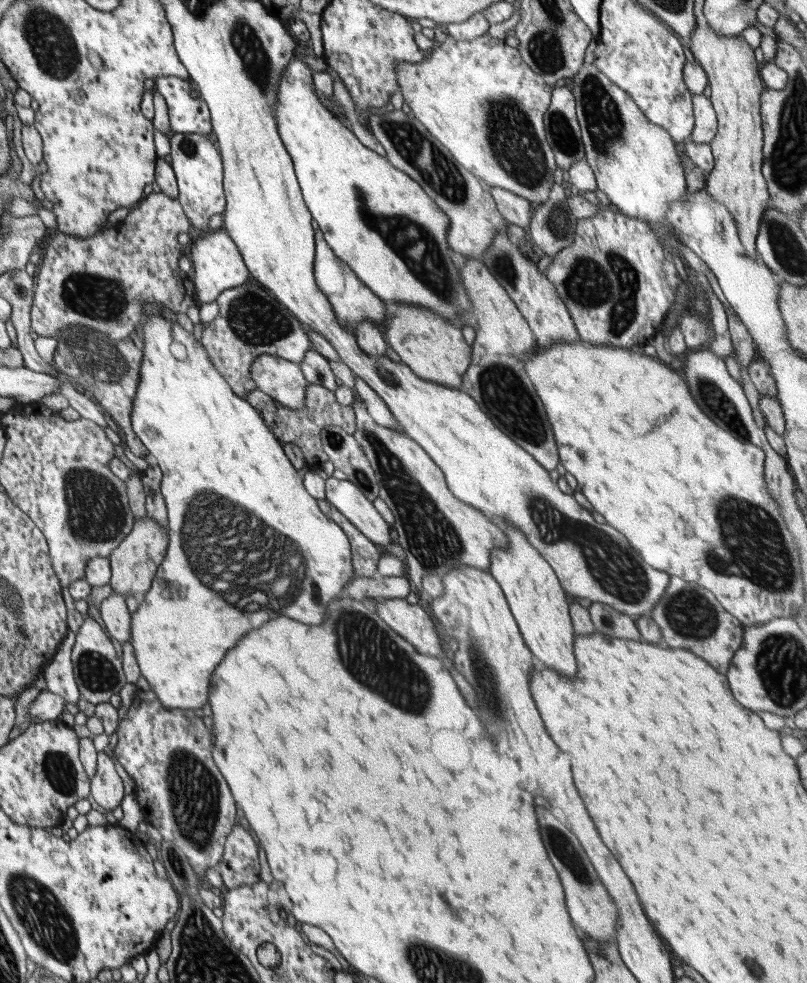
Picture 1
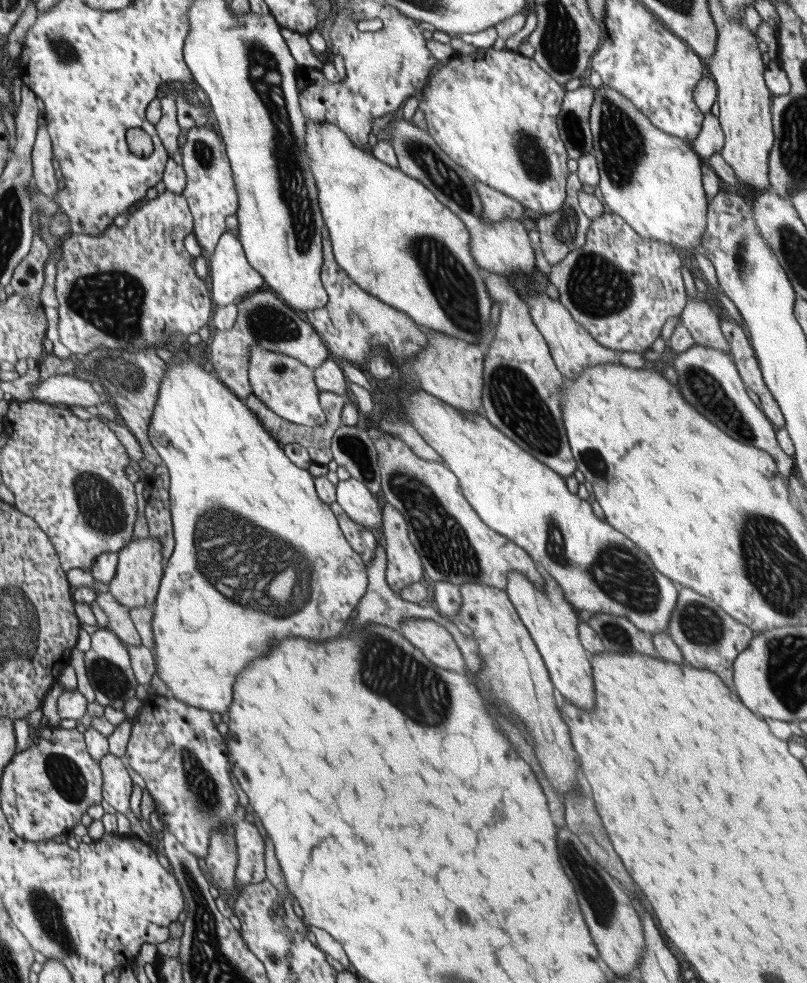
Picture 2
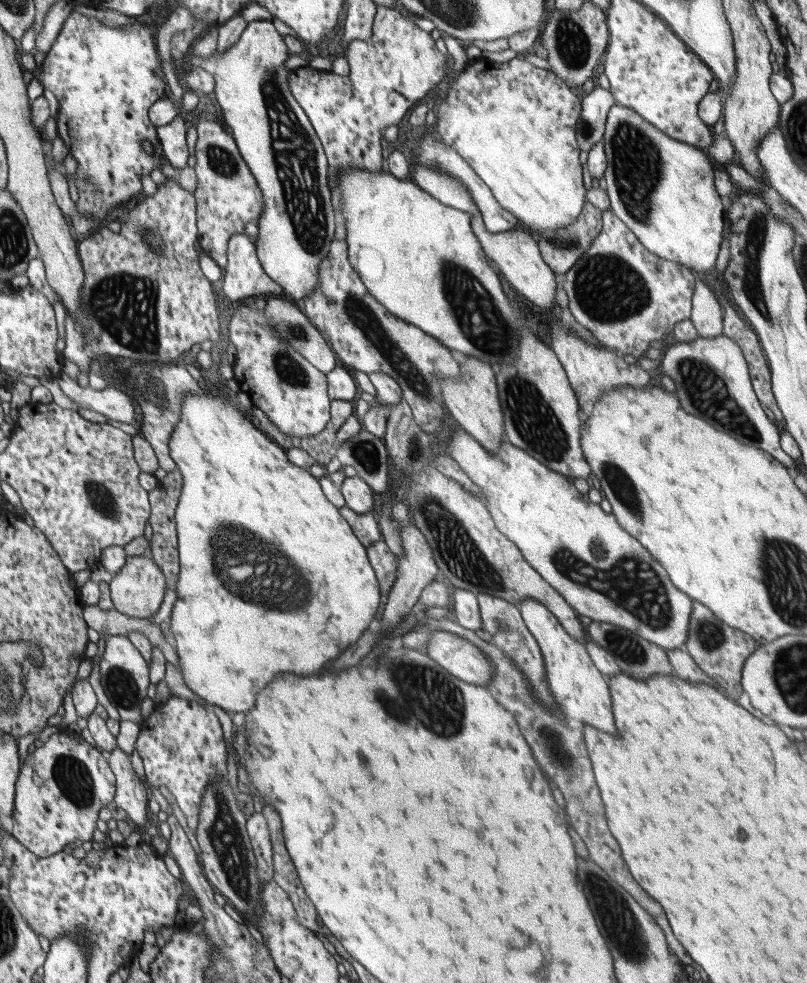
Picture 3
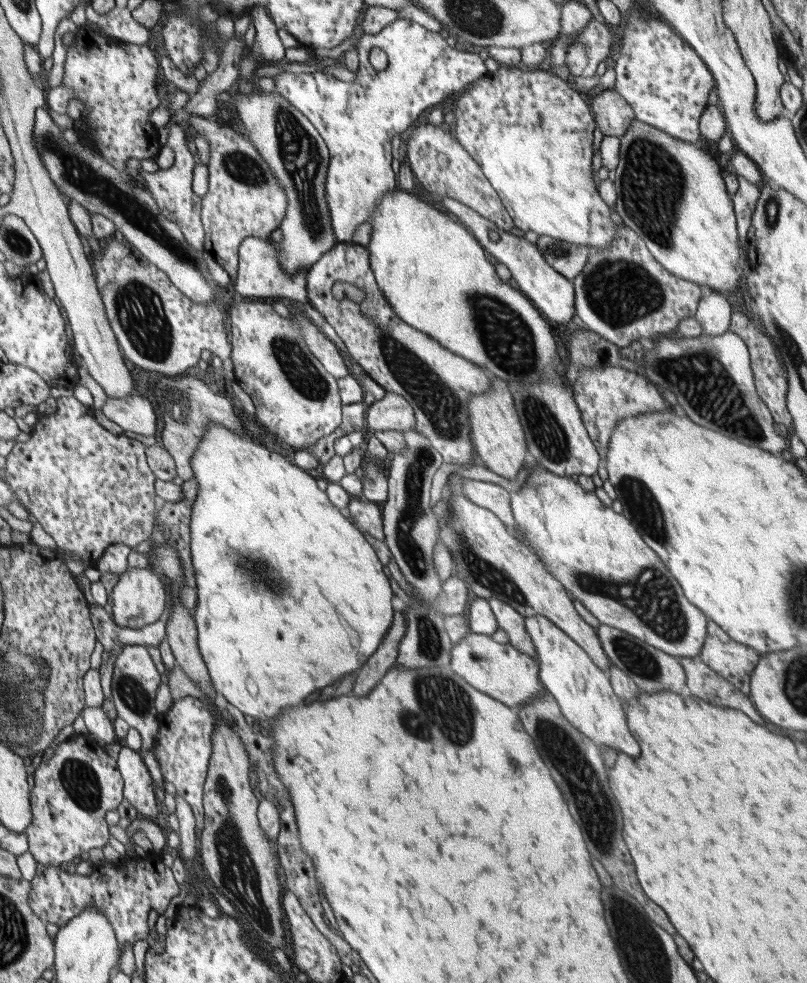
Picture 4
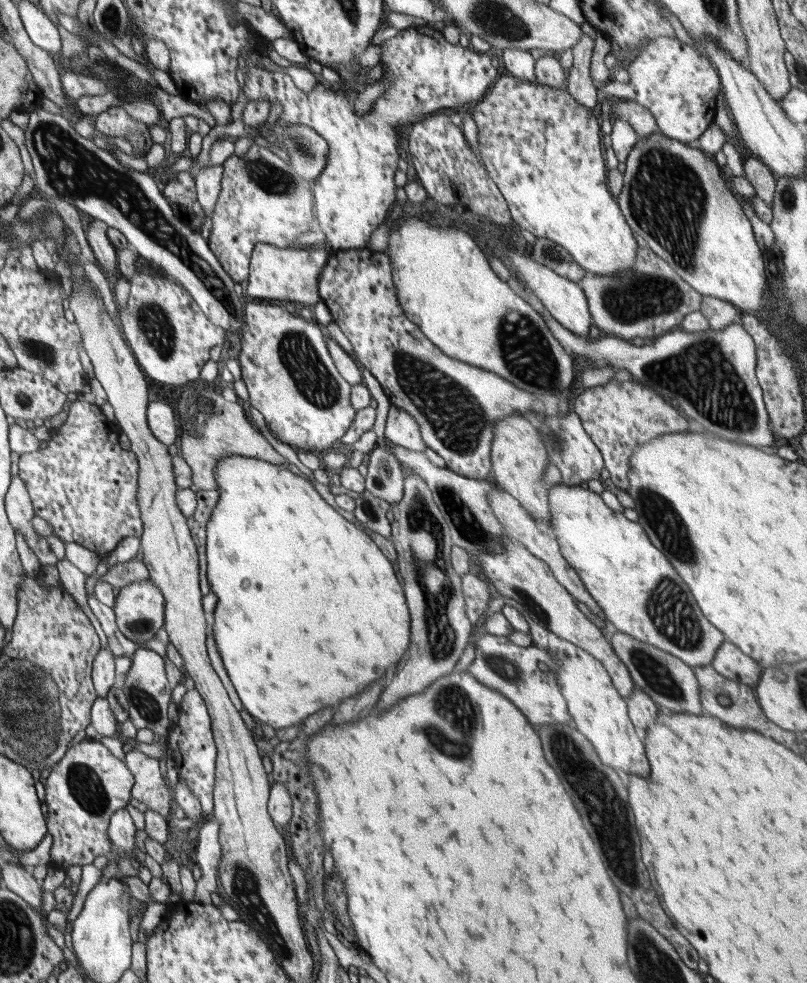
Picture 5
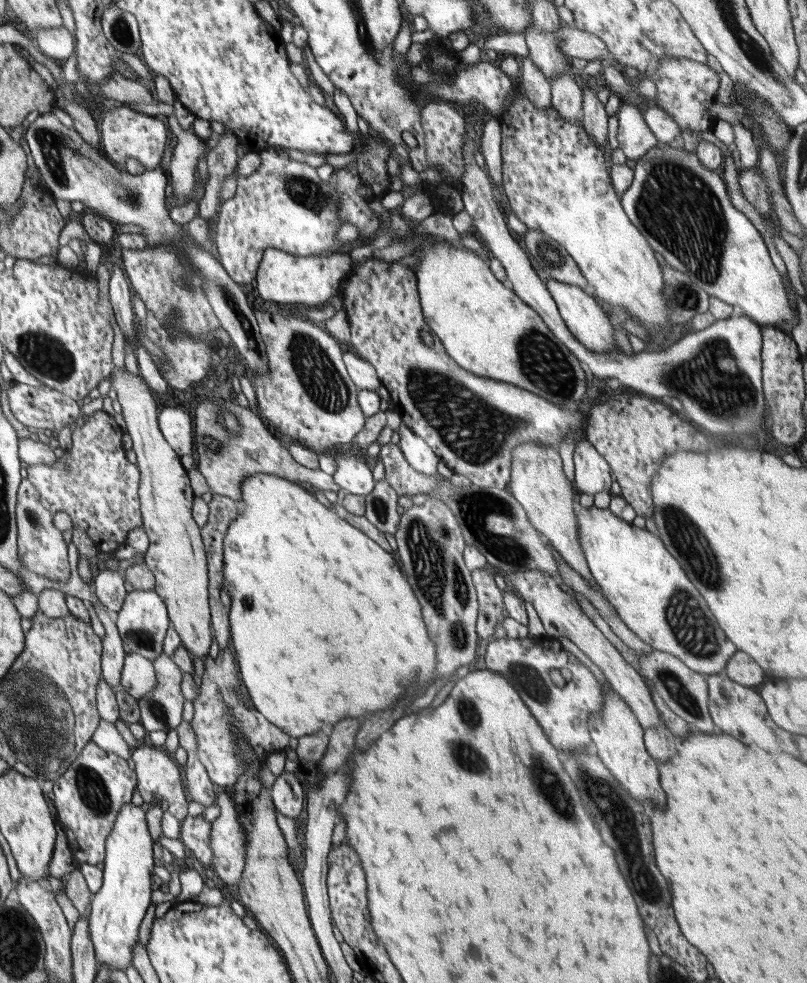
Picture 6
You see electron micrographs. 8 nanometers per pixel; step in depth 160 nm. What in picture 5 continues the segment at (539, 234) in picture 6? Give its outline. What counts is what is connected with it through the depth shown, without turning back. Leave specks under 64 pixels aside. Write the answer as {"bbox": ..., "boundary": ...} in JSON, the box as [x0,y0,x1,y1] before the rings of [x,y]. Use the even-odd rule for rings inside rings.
{"bbox":[530,238,586,282],"boundary":[[[537,238],[530,246],[530,256],[536,262],[547,266],[571,282],[581,282],[586,275],[586,271],[575,261],[573,256],[553,240]]]}

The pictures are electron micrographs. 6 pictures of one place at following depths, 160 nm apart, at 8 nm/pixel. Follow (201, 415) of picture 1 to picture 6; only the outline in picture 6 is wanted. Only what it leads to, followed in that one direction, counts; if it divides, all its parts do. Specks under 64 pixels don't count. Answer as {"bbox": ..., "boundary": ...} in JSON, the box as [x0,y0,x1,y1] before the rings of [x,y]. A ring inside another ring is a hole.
{"bbox":[223,474,437,738],"boundary":[[[251,474],[248,478],[243,480],[242,485],[240,485],[240,508],[238,510],[238,517],[234,520],[234,523],[230,524],[228,527],[228,533],[224,537],[224,584],[223,588],[228,590],[231,596],[231,609],[229,612],[230,617],[230,636],[232,650],[234,651],[237,663],[239,664],[239,675],[243,685],[246,688],[246,692],[249,694],[249,700],[252,702],[254,708],[262,713],[272,724],[275,724],[280,730],[283,730],[286,734],[294,738],[299,738],[300,736],[306,736],[307,734],[316,734],[317,732],[326,731],[330,733],[334,725],[345,718],[360,718],[364,716],[364,720],[372,714],[372,712],[378,712],[378,710],[388,710],[388,706],[394,706],[397,704],[398,700],[403,700],[406,694],[417,694],[419,690],[425,691],[425,689],[431,684],[433,676],[435,676],[435,670],[437,669],[437,648],[435,647],[434,641],[428,636],[428,630],[426,630],[426,624],[422,620],[422,611],[419,600],[416,600],[414,592],[412,592],[412,586],[408,584],[406,580],[406,575],[402,572],[400,567],[396,564],[393,555],[388,554],[386,550],[380,548],[380,546],[366,534],[362,533],[360,530],[351,526],[346,520],[342,520],[337,512],[333,508],[326,508],[324,504],[320,504],[315,498],[315,494],[306,485],[298,484],[296,482],[290,482],[285,478],[280,478],[279,476],[274,476],[272,474]]]}

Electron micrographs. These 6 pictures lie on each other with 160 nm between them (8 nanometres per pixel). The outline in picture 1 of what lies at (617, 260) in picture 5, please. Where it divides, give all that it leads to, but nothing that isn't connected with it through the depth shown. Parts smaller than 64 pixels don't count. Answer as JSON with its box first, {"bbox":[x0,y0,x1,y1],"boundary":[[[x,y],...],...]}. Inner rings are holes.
{"bbox":[396,34,557,205],"boundary":[[[490,34],[476,38],[472,41],[460,41],[448,35],[442,44],[436,44],[435,48],[429,50],[425,55],[425,59],[421,62],[397,62],[396,64],[396,82],[401,88],[401,92],[405,98],[406,109],[411,112],[423,125],[430,131],[435,138],[452,154],[458,164],[467,168],[478,180],[487,188],[500,187],[526,200],[533,205],[542,204],[548,200],[552,185],[554,182],[554,172],[556,172],[557,162],[552,148],[550,148],[546,140],[546,131],[544,126],[544,113],[548,110],[551,103],[552,91],[554,86],[550,86],[528,68],[528,64],[521,58],[516,48],[508,46],[505,40],[497,40],[492,38]]]}

